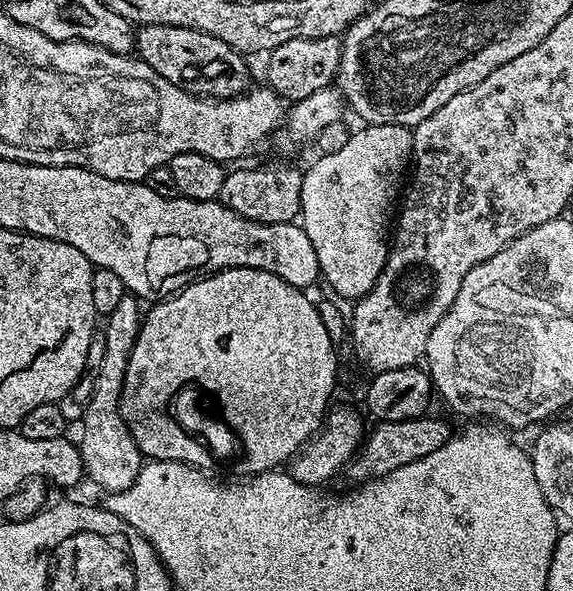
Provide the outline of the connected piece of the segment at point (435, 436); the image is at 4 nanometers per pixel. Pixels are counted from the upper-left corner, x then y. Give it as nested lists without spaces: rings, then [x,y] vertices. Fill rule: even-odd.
[[[432,415],[414,417],[408,421],[381,421],[374,427],[375,430],[366,434],[365,440],[359,447],[350,462],[351,477],[355,483],[374,481],[377,477],[383,477],[392,473],[395,469],[405,467],[433,451],[437,451],[446,441],[451,440],[453,430],[443,421],[438,421]]]

